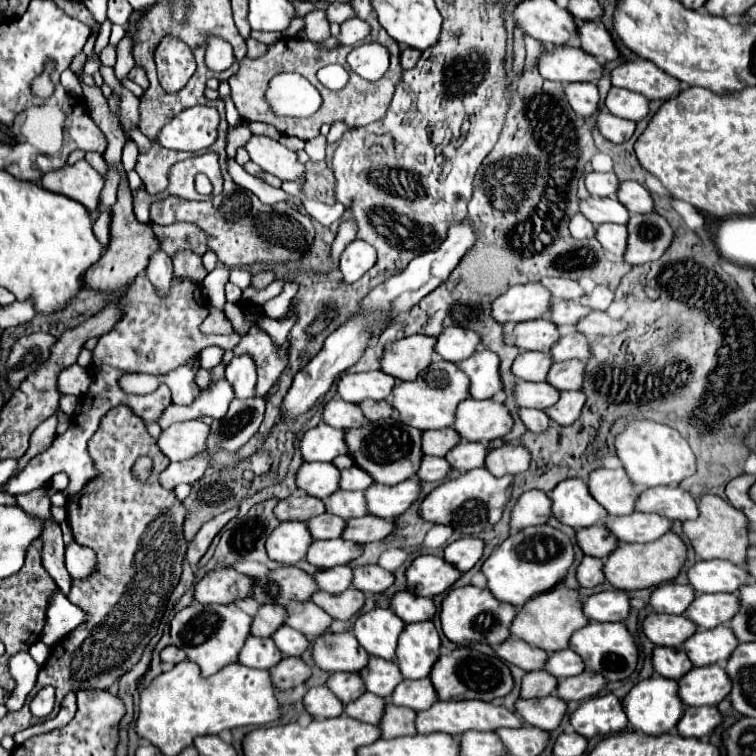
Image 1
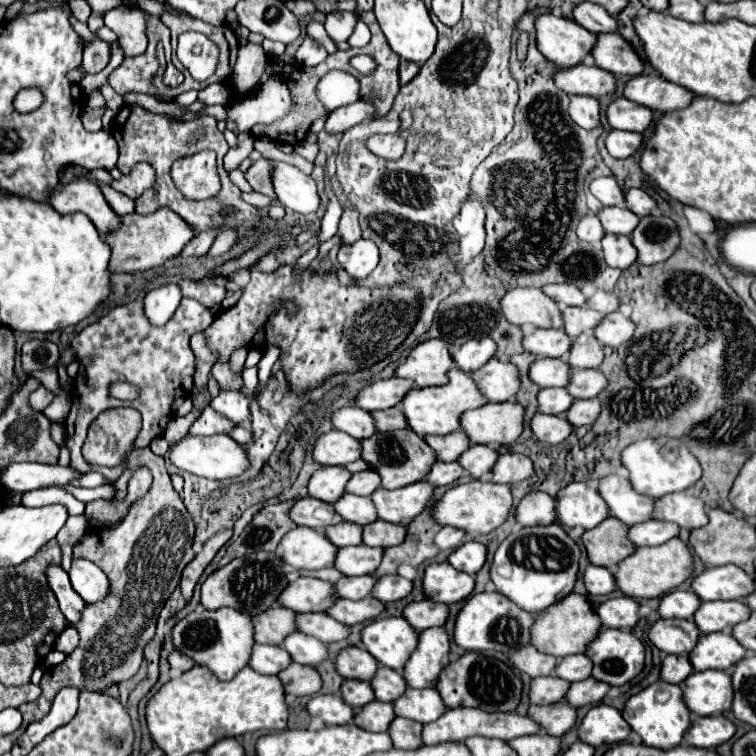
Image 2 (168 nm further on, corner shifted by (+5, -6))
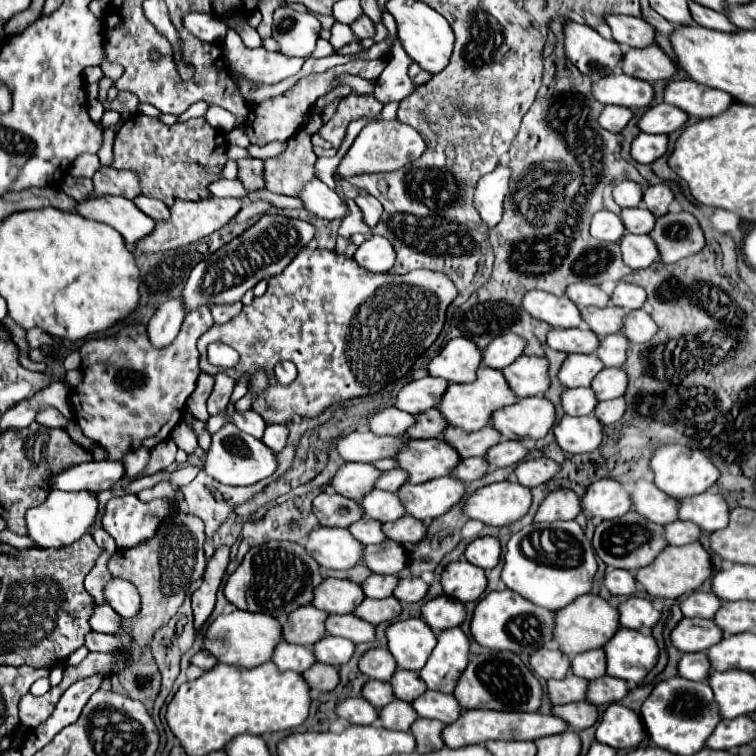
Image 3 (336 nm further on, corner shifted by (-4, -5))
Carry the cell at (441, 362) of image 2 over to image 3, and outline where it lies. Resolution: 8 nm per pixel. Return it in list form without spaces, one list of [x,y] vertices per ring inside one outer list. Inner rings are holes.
[[[459,337],[451,339],[439,355],[435,355],[427,369],[433,377],[443,377],[449,383],[471,383],[475,379],[475,371],[481,363],[481,351],[473,341]]]

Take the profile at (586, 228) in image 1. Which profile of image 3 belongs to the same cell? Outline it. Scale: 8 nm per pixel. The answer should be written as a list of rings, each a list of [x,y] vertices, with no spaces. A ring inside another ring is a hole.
[[[597,211],[591,221],[591,235],[601,241],[619,241],[625,233],[621,219],[611,211]]]

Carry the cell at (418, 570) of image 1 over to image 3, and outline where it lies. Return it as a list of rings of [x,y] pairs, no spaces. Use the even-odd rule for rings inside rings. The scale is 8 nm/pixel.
[[[459,559],[459,561],[451,561],[443,569],[441,585],[447,597],[467,603],[467,601],[477,601],[483,595],[487,587],[487,577],[483,569],[471,565],[465,559]]]

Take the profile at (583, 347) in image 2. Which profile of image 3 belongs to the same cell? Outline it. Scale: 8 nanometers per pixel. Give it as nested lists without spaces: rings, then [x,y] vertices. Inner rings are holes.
[[[617,333],[617,335],[601,337],[595,353],[605,367],[621,367],[625,363],[627,347],[629,347],[629,341],[621,333]]]

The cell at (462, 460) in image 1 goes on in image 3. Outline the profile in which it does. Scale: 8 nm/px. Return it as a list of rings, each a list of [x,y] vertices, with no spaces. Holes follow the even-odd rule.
[[[501,441],[489,447],[489,451],[485,453],[485,459],[491,467],[509,467],[523,461],[527,453],[529,451],[519,441]]]

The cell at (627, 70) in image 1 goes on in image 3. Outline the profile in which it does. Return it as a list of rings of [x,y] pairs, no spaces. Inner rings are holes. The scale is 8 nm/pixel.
[[[683,79],[683,81],[669,81],[665,85],[663,101],[679,107],[691,117],[703,119],[719,115],[719,111],[725,111],[725,107],[733,103],[733,97],[725,91],[699,85],[691,79]]]

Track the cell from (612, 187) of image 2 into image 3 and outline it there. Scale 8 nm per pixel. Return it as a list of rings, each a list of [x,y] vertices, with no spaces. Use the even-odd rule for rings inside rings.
[[[621,181],[613,189],[613,199],[619,207],[637,207],[641,201],[641,185],[635,181]]]

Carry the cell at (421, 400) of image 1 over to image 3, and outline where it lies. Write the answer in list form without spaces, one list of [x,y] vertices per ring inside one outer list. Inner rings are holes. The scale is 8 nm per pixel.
[[[481,365],[477,369],[477,379],[473,383],[465,383],[465,385],[449,383],[447,391],[441,395],[435,409],[443,415],[447,425],[459,427],[463,431],[477,431],[489,423],[489,417],[493,411],[497,411],[499,407],[505,407],[505,405],[513,405],[515,401],[517,401],[517,397],[509,389],[503,373],[497,369]]]

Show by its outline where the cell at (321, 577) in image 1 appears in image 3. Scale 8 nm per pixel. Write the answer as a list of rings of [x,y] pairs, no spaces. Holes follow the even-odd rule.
[[[371,573],[361,587],[363,587],[365,597],[385,599],[385,597],[389,597],[393,593],[393,589],[397,587],[397,581],[399,581],[397,575],[377,575],[377,573]]]

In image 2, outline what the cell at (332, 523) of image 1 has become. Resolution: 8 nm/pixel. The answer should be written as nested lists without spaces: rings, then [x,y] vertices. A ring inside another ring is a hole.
[[[340,522],[340,524],[332,526],[332,528],[326,528],[326,536],[338,548],[352,546],[352,544],[362,544],[362,526]]]

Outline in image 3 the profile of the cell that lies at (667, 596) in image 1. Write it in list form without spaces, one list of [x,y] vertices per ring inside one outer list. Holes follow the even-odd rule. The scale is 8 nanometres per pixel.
[[[695,591],[681,601],[681,611],[683,611],[685,617],[705,617],[705,619],[709,619],[717,613],[719,607],[721,607],[721,599],[717,599],[717,595],[701,593],[701,591]]]

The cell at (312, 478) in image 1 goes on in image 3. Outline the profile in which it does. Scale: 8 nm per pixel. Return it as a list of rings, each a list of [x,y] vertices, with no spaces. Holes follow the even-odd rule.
[[[345,463],[331,479],[331,489],[347,499],[361,499],[361,495],[373,489],[377,475],[381,475],[381,471],[369,463]]]

